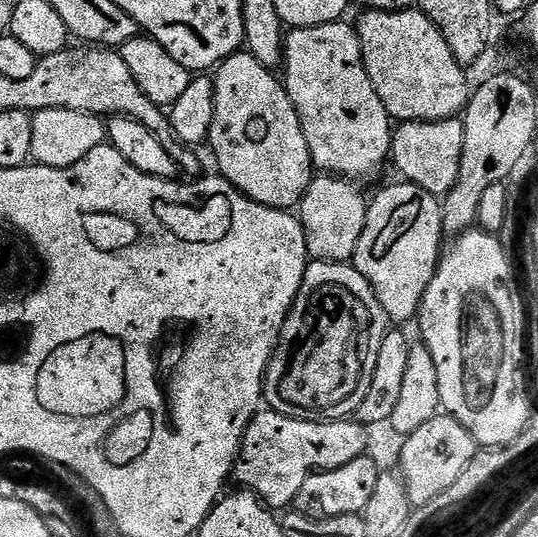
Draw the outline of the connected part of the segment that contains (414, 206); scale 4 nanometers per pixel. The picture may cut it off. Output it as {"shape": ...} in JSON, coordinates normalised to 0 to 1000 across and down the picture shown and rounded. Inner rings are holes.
{"shape":[[[736,335],[730,346],[703,356],[699,371],[693,367],[686,374],[680,425],[673,425],[673,447],[665,447],[652,493],[673,507],[673,514],[680,514],[680,521],[695,536],[695,551],[703,551],[703,566],[710,566],[730,601],[751,603],[743,600],[758,600],[764,592],[768,598],[779,587],[784,551],[810,510],[810,493],[822,479],[818,449],[827,449],[827,443],[820,371],[777,350],[768,339]]]}

